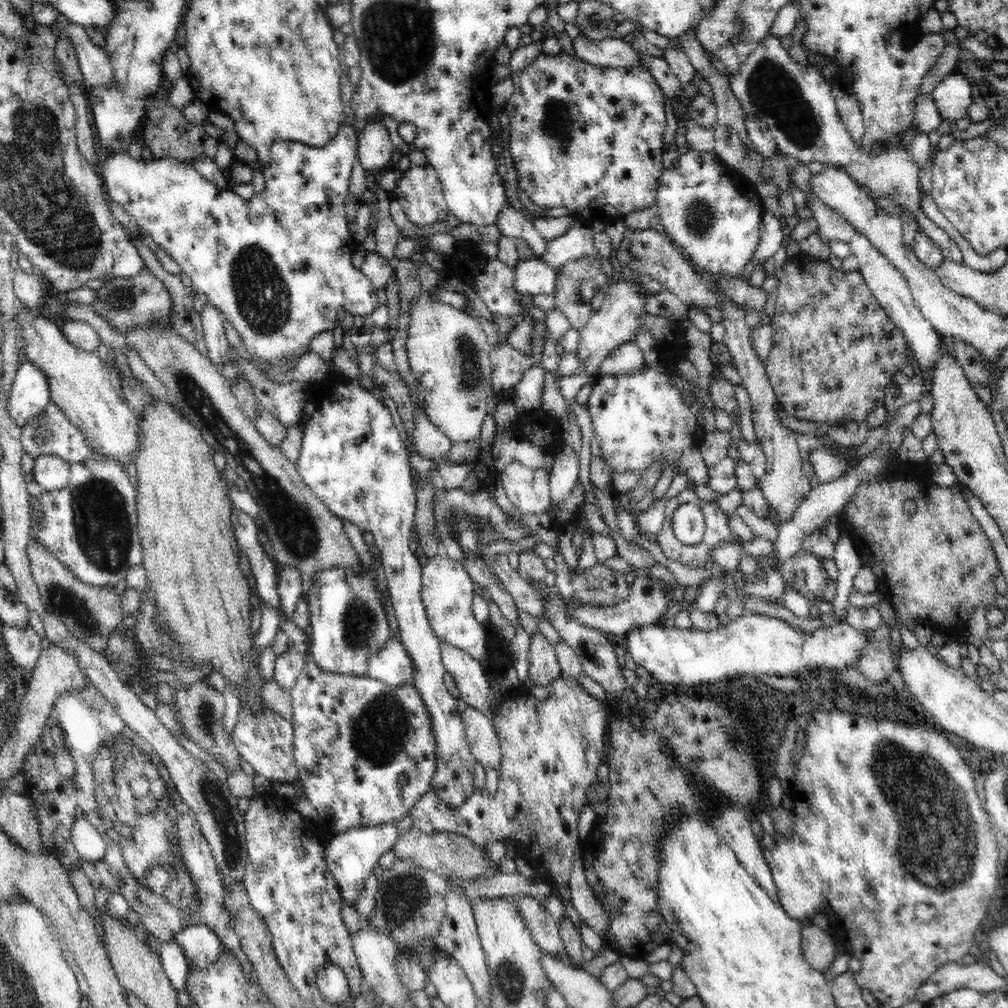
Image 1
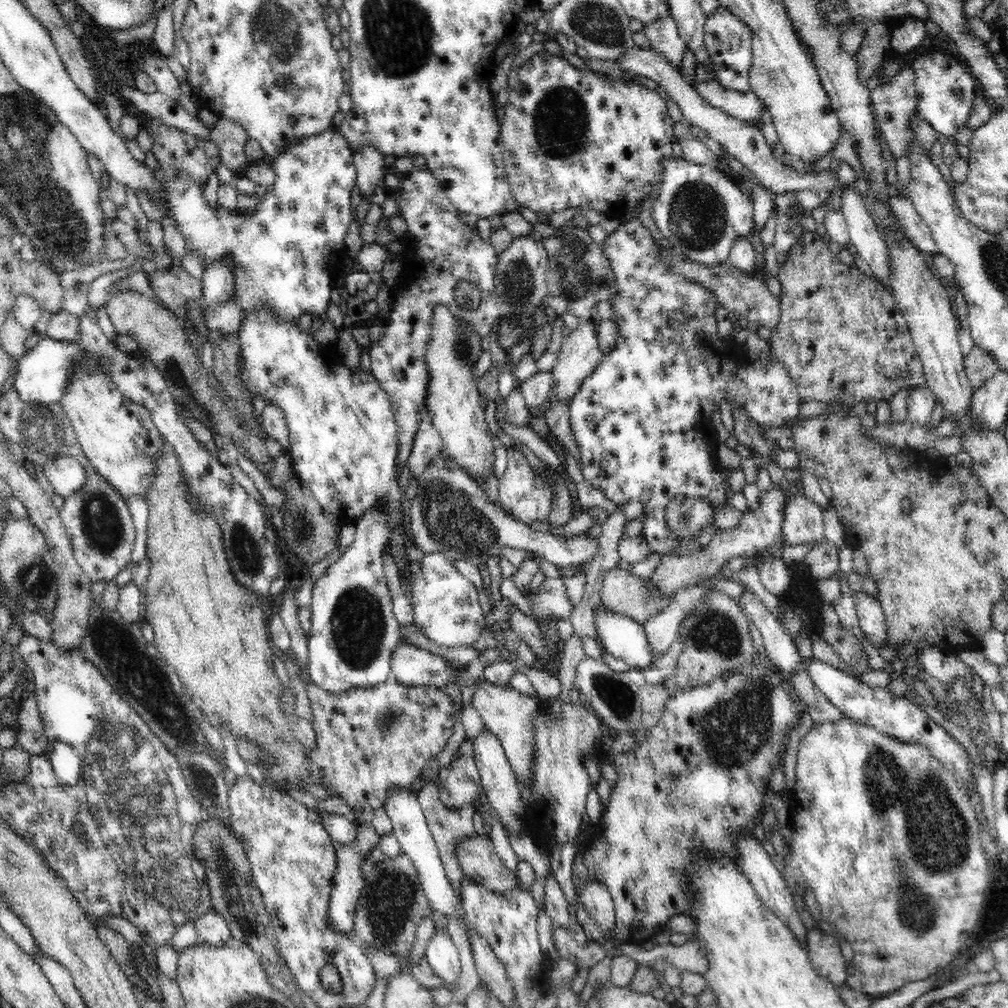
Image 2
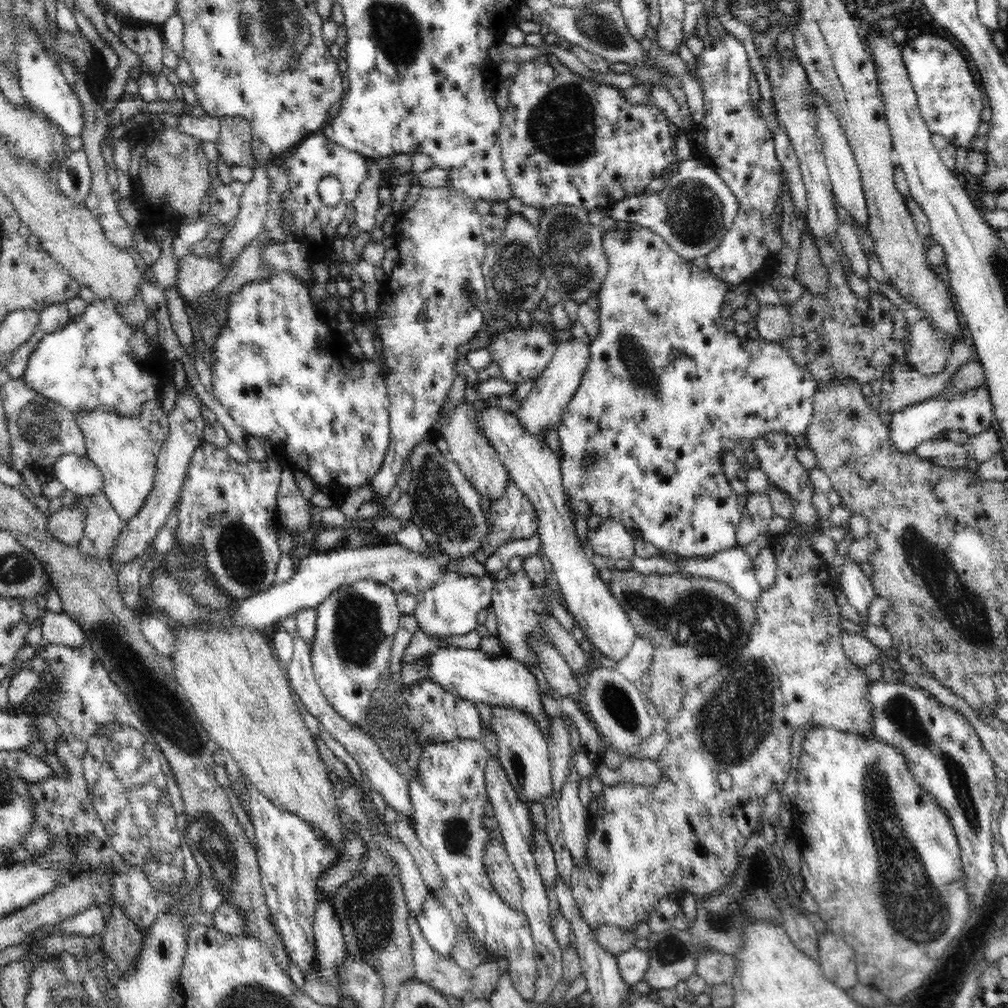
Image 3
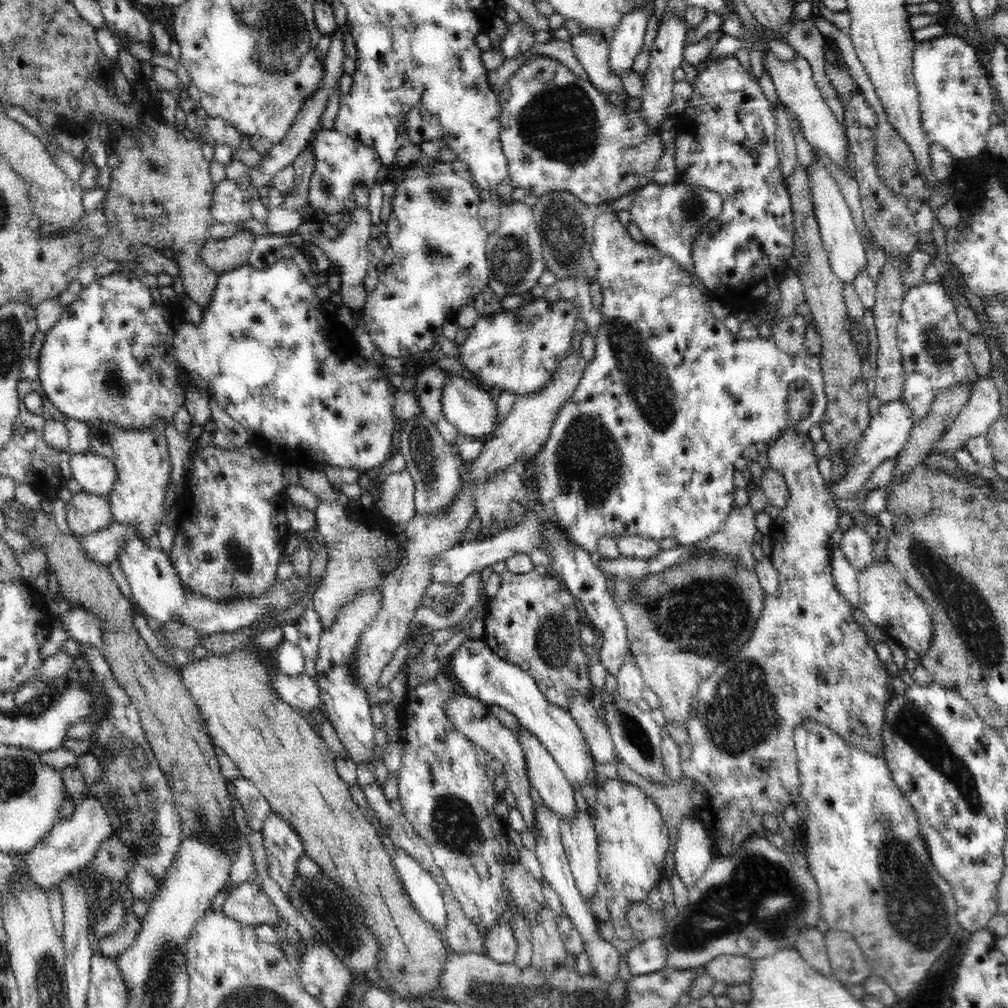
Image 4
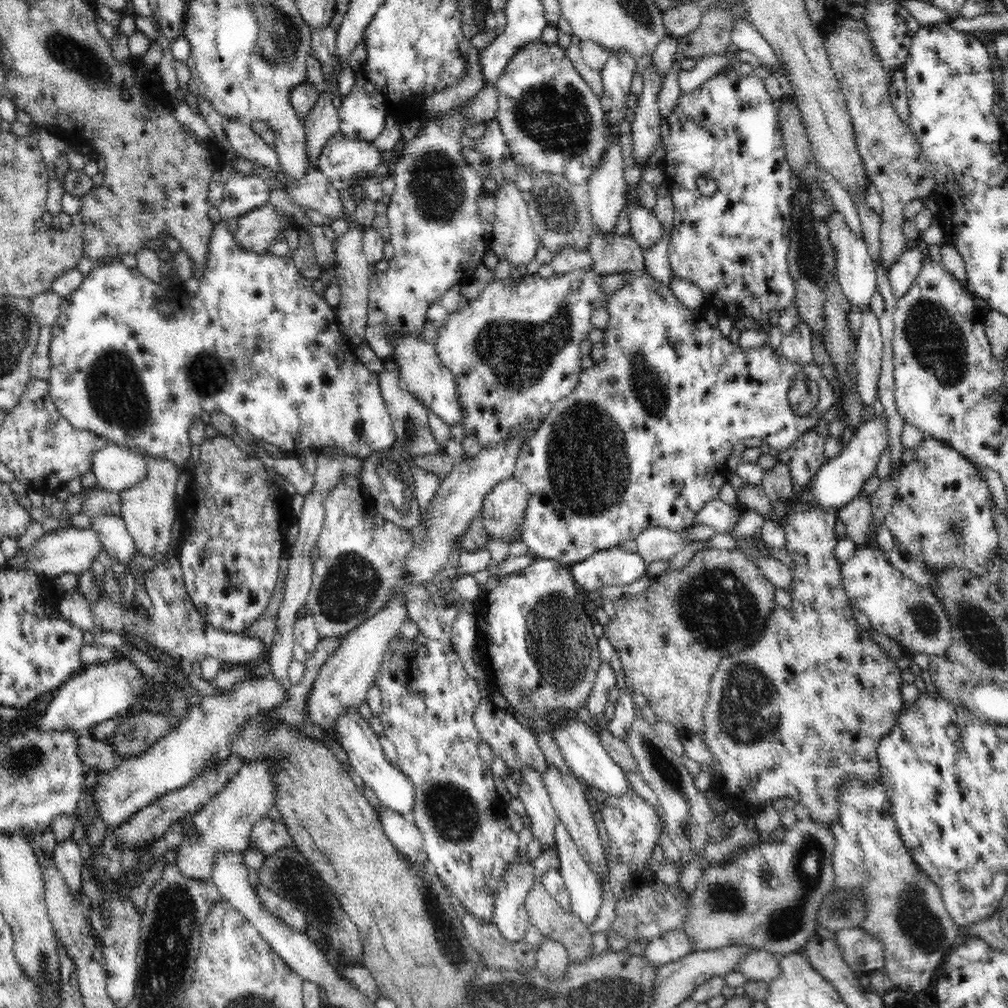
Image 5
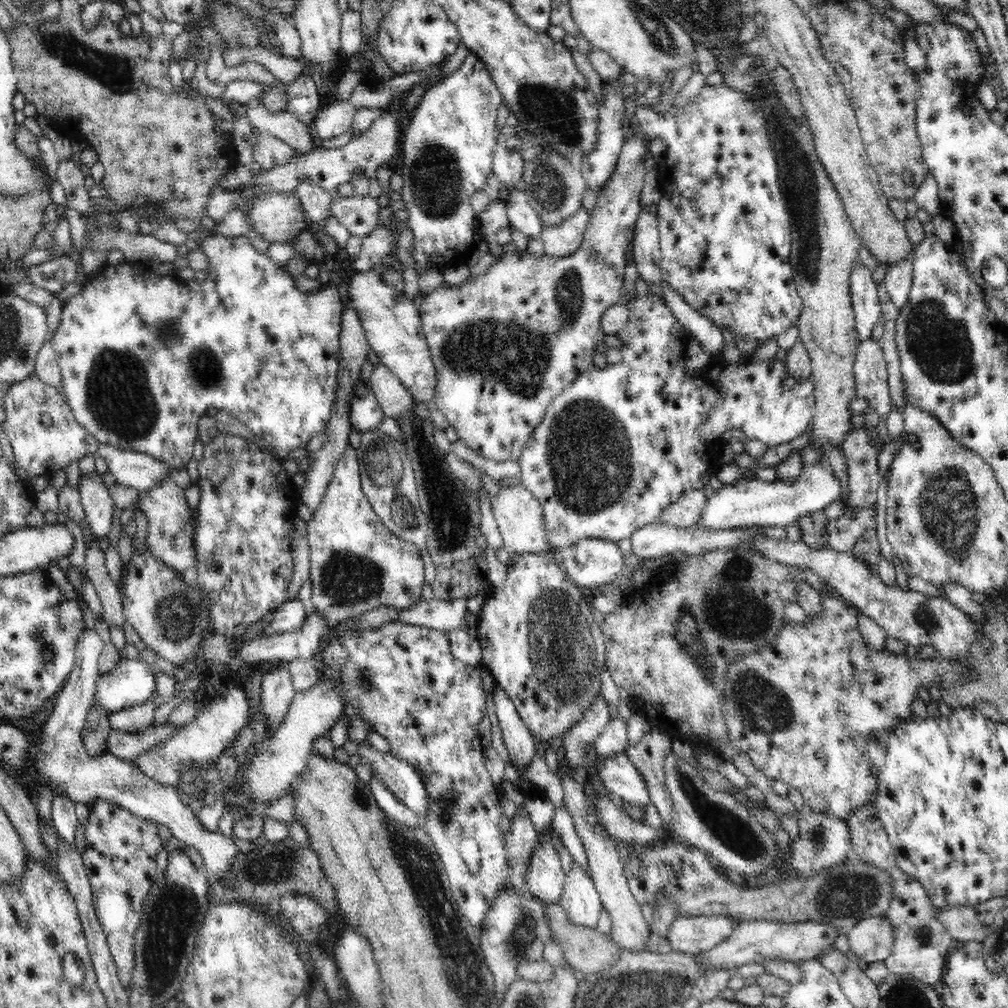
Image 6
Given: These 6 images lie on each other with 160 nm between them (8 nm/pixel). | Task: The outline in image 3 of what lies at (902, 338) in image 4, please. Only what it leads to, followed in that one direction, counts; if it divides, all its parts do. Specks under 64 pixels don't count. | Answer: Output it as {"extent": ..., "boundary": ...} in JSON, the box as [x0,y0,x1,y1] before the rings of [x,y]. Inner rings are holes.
{"extent":[907,315,950,376],"boundary":[[[918,315],[912,323],[909,321],[907,362],[911,368],[924,376],[942,372],[948,364],[950,347],[932,331],[932,325],[924,315]]]}

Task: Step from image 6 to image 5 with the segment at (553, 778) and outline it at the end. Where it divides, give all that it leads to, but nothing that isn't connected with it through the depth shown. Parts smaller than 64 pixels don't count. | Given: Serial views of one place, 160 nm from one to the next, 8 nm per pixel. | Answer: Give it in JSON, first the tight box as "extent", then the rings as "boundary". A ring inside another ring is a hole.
{"extent":[554,816,603,925],"boundary":[[[559,816],[555,822],[554,839],[560,851],[561,864],[558,869],[570,896],[571,912],[584,925],[592,925],[603,903],[599,878],[583,859]]]}

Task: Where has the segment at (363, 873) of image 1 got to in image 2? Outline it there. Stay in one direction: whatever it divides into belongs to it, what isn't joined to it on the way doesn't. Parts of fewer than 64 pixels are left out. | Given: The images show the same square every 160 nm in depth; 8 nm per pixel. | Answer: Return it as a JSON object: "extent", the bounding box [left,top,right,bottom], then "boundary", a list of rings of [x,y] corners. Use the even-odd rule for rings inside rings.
{"extent":[328,822,380,935],"boundary":[[[371,822],[368,824],[359,824],[360,828],[356,828],[356,842],[354,844],[335,843],[336,847],[336,872],[333,878],[333,886],[330,894],[330,906],[328,906],[328,921],[332,924],[332,929],[340,930],[344,935],[351,935],[354,926],[356,906],[360,900],[360,894],[366,886],[365,876],[360,872],[361,862],[370,855],[372,847],[380,842],[380,835],[376,833],[376,829]]]}

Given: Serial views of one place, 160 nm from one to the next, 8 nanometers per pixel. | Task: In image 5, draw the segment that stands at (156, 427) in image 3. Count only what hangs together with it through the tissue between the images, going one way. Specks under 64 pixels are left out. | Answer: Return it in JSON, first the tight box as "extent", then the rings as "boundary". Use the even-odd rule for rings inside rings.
{"extent":[120,453,181,563],"boundary":[[[140,453],[145,456],[146,461],[146,474],[145,480],[138,482],[133,488],[125,489],[120,492],[120,516],[124,519],[127,531],[134,540],[134,545],[138,548],[138,551],[146,557],[152,559],[154,563],[165,563],[167,562],[168,556],[170,555],[170,542],[172,538],[172,526],[174,526],[174,520],[176,520],[176,500],[178,496],[176,494],[176,483],[181,470],[176,469],[174,463],[168,460],[160,458],[148,457],[146,453]]]}

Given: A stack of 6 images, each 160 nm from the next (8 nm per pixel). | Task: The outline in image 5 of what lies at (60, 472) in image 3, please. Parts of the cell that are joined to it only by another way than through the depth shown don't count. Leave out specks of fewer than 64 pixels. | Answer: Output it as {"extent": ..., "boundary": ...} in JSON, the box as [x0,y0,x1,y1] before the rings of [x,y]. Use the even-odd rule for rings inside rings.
{"extent":[91,443,145,494],"boundary":[[[109,443],[92,458],[91,470],[100,490],[120,494],[145,480],[145,456],[125,445]]]}

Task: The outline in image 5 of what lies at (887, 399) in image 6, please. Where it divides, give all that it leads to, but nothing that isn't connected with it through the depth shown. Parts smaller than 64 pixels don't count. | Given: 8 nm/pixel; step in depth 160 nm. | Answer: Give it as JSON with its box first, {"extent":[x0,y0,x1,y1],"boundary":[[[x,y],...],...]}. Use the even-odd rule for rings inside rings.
{"extent":[854,304,882,407],"boundary":[[[869,304],[861,308],[861,329],[857,342],[854,366],[856,367],[857,400],[868,407],[876,400],[878,378],[882,364],[882,334],[878,318]]]}

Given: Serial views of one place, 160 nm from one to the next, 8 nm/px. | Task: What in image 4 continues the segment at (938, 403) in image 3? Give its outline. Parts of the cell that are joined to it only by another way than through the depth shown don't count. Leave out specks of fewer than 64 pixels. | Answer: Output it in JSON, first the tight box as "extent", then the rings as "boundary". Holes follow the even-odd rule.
{"extent":[828,399,914,500],"boundary":[[[901,399],[883,404],[880,412],[872,416],[868,432],[864,432],[864,440],[860,440],[860,456],[856,456],[856,460],[851,460],[851,463],[848,463],[848,468],[844,468],[838,482],[832,482],[832,480],[828,482],[831,483],[831,496],[833,498],[844,498],[844,500],[854,499],[856,493],[864,488],[880,462],[894,459],[903,450],[904,444],[906,444],[908,436],[912,432],[912,426],[914,426],[914,423],[912,423],[912,410],[908,408],[908,405],[904,405]]]}

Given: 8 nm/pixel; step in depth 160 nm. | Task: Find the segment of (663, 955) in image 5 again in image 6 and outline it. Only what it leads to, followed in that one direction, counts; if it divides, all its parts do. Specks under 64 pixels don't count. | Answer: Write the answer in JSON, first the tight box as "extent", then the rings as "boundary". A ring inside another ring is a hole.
{"extent":[666,915,737,956],"boundary":[[[727,915],[678,918],[666,938],[672,946],[672,952],[698,956],[727,940],[736,926],[737,920]]]}

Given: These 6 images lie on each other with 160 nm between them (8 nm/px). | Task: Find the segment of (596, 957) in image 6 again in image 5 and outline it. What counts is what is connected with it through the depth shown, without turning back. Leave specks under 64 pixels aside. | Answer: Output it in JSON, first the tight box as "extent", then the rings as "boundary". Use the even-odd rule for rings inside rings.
{"extent":[525,878,594,964],"boundary":[[[536,878],[533,888],[529,889],[529,894],[525,897],[525,908],[529,915],[530,924],[535,926],[544,938],[548,937],[556,943],[563,944],[570,963],[581,964],[594,957],[593,935],[590,934],[587,926],[572,912],[567,912],[558,905],[558,902],[544,889],[540,878]]]}

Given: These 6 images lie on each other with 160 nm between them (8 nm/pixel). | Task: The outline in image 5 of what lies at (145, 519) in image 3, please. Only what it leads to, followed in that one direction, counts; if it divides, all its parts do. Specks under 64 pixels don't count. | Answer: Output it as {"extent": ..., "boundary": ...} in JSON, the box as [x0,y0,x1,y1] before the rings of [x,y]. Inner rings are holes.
{"extent":[18,525,102,582],"boundary":[[[73,525],[68,527],[61,526],[51,533],[44,533],[41,540],[38,540],[38,542],[32,546],[32,550],[19,549],[19,552],[21,552],[21,558],[18,560],[22,560],[22,558],[26,556],[28,564],[27,570],[32,570],[32,572],[35,572],[38,576],[40,576],[40,578],[46,578],[49,582],[51,582],[65,572],[71,572],[72,574],[76,574],[76,576],[81,575],[84,570],[91,567],[92,563],[102,550],[102,543],[100,543],[98,535],[95,534],[91,528],[78,529]]]}

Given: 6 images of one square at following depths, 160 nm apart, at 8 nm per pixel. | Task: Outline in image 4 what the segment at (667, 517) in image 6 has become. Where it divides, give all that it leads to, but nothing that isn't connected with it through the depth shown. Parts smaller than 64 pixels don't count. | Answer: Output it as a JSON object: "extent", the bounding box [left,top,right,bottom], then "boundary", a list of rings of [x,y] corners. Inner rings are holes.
{"extent":[690,504,758,571],"boundary":[[[734,504],[723,522],[721,536],[710,535],[710,538],[704,540],[702,544],[690,546],[690,551],[704,553],[715,549],[718,552],[726,553],[726,555],[737,557],[744,567],[754,571],[757,561],[751,551],[755,543],[754,535],[758,531],[755,526],[757,513],[749,504],[743,505],[741,508]]]}

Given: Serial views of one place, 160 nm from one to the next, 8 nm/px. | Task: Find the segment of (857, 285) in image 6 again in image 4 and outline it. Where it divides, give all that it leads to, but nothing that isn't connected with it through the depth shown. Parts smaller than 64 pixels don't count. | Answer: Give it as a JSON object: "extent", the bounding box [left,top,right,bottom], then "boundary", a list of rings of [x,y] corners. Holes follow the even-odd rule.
{"extent":[808,160,868,284],"boundary":[[[820,160],[814,166],[816,168],[810,168],[810,176],[808,176],[809,196],[812,197],[813,211],[820,229],[824,250],[828,253],[834,274],[842,282],[853,284],[856,276],[862,270],[866,270],[866,266],[868,266],[866,250],[864,250],[864,243],[862,243],[863,238],[856,228],[846,199],[842,197],[842,193],[838,190],[834,178],[830,176],[830,171],[826,170],[826,167]]]}

